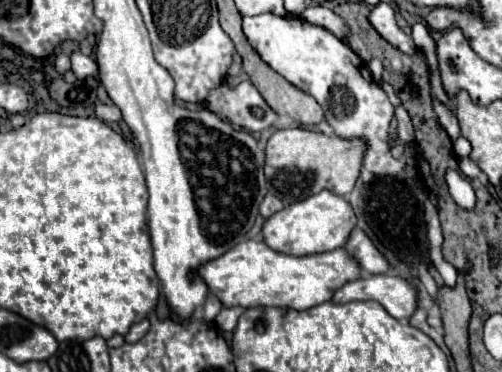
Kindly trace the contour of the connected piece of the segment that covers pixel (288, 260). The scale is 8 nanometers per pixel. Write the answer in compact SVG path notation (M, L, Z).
M244 240L230 248L226 254L208 260L206 264L192 270L192 276L202 278L208 286L208 294L216 296L224 308L278 306L308 310L312 306L328 302L334 294L334 288L340 288L342 284L346 284L346 280L354 280L354 276L360 276L360 268L344 248L298 258L270 250L262 240Z

